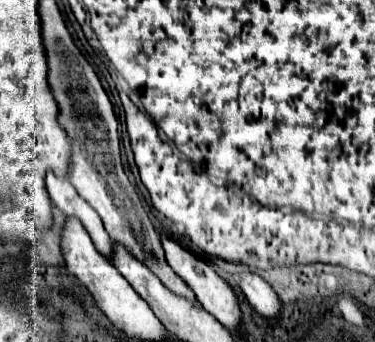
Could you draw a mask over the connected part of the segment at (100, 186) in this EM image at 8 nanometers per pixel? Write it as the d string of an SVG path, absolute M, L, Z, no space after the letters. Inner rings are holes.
M39 7L41 19L41 35L47 57L47 81L55 101L59 101L59 125L67 131L71 139L71 167L67 179L77 189L77 193L99 213L103 219L105 231L111 239L121 241L141 263L145 263L167 289L173 293L185 295L191 301L197 301L193 291L171 271L165 261L161 241L149 215L143 209L143 203L129 183L123 163L121 163L121 147L119 147L119 123L113 111L113 105L93 71L87 63L79 47L73 43L73 37L61 17L61 13L49 11L49 7Z

